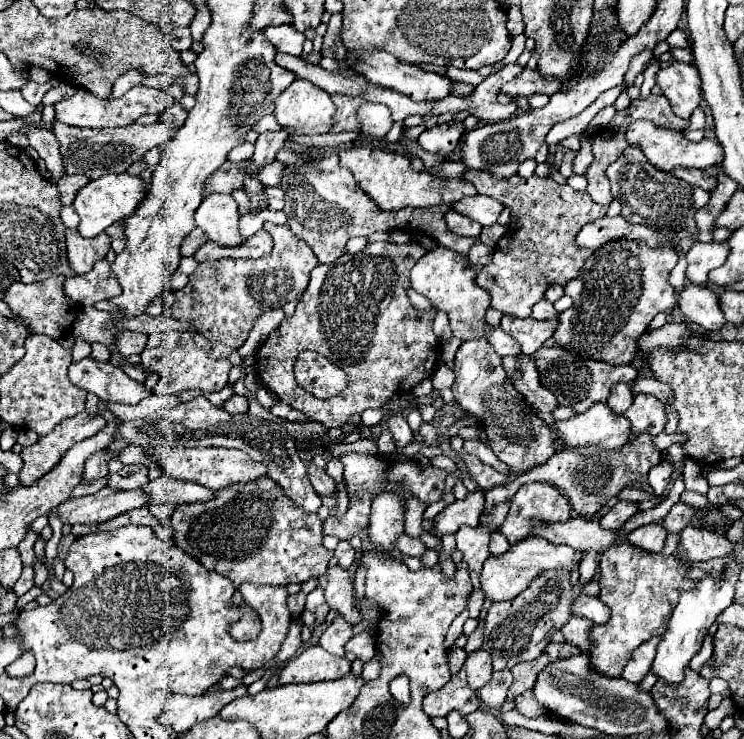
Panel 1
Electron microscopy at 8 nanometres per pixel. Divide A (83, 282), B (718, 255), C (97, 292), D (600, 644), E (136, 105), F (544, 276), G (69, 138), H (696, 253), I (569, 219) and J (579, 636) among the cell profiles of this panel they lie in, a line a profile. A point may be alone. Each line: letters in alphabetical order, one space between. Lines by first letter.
A C
B H
D
E
F I
G
J

